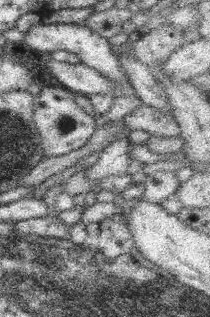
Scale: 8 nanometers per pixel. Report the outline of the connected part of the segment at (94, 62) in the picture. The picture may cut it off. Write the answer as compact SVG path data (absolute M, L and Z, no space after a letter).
M37 24L32 26L26 33L23 32L24 39L22 41L22 48L31 48L41 52L53 52L56 50L66 50L73 52L79 56L81 63L89 68L95 68L97 72L101 72L101 76L113 80L115 84L115 96L135 96L133 87L121 67L121 62L115 56L111 45L106 38L103 38L97 32L93 32L90 28L84 25L77 24Z

